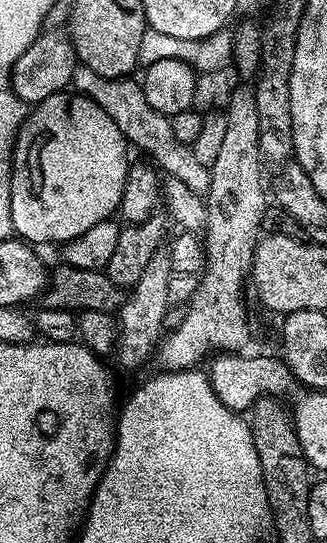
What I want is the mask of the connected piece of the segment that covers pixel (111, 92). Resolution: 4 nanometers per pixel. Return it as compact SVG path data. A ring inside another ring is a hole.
M79 66L75 69L73 88L78 95L101 106L101 110L105 110L105 114L109 114L109 118L117 122L117 130L121 130L128 145L135 147L136 144L141 151L148 152L152 156L148 157L166 175L185 182L185 186L194 192L205 194L209 190L211 169L201 166L201 162L197 162L197 157L193 155L190 144L179 141L177 134L173 134L168 113L158 112L153 110L153 106L149 106L149 98L140 81L138 84L135 78L105 78L101 74L93 74L93 70Z

